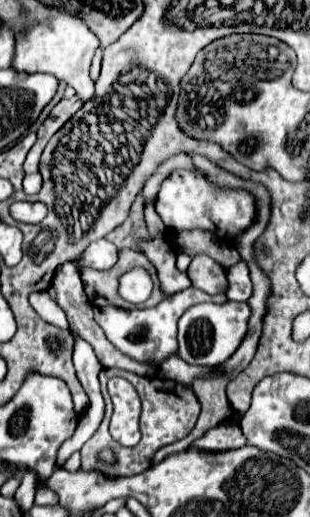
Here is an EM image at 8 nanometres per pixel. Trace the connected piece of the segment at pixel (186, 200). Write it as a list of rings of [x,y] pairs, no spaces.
[[[174,171],[158,193],[156,211],[168,229],[208,229],[220,241],[232,243],[234,235],[254,221],[254,199],[246,191],[214,189],[202,171]]]

